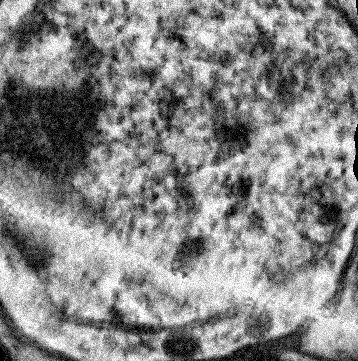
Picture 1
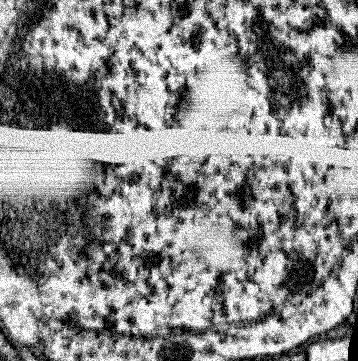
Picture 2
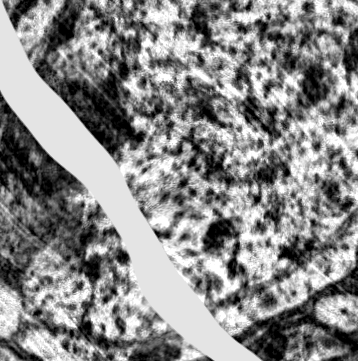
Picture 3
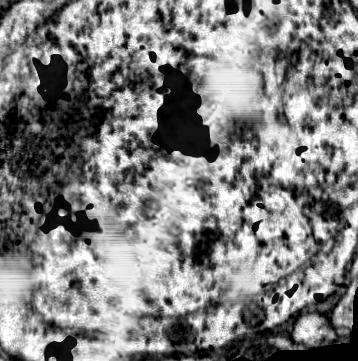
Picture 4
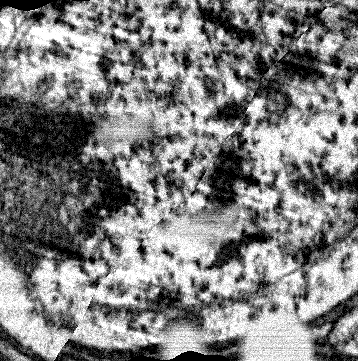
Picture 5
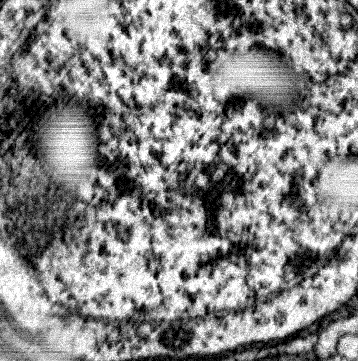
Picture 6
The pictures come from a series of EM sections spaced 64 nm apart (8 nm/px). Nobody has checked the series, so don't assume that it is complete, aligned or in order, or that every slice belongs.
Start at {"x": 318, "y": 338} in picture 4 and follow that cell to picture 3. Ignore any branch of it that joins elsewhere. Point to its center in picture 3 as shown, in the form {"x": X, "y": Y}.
{"x": 344, "y": 313}

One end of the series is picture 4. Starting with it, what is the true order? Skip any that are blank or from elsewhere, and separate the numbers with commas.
4, 1, 3, 2, 6, 5

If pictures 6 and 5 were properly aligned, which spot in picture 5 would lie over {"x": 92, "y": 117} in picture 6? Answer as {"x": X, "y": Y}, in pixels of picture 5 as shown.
{"x": 83, "y": 128}

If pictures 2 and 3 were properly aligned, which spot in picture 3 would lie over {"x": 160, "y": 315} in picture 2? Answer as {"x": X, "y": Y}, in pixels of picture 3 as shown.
{"x": 136, "y": 320}

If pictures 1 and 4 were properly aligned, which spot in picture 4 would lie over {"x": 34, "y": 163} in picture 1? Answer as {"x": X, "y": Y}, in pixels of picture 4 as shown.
{"x": 33, "y": 172}

